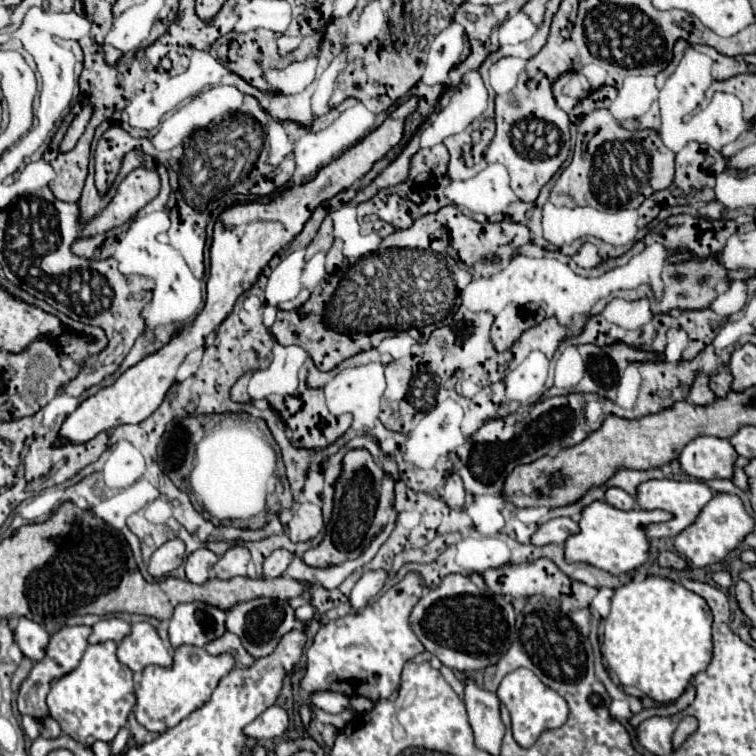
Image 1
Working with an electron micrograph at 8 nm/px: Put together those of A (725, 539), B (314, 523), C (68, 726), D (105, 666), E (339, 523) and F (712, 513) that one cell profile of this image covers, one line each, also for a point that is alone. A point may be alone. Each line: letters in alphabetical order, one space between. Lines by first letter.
A F
B
C D
E

